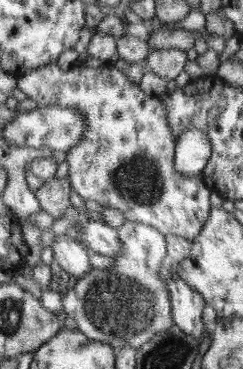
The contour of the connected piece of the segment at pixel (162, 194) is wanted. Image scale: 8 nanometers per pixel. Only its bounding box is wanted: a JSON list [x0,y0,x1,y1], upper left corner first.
[16,62,212,242]

